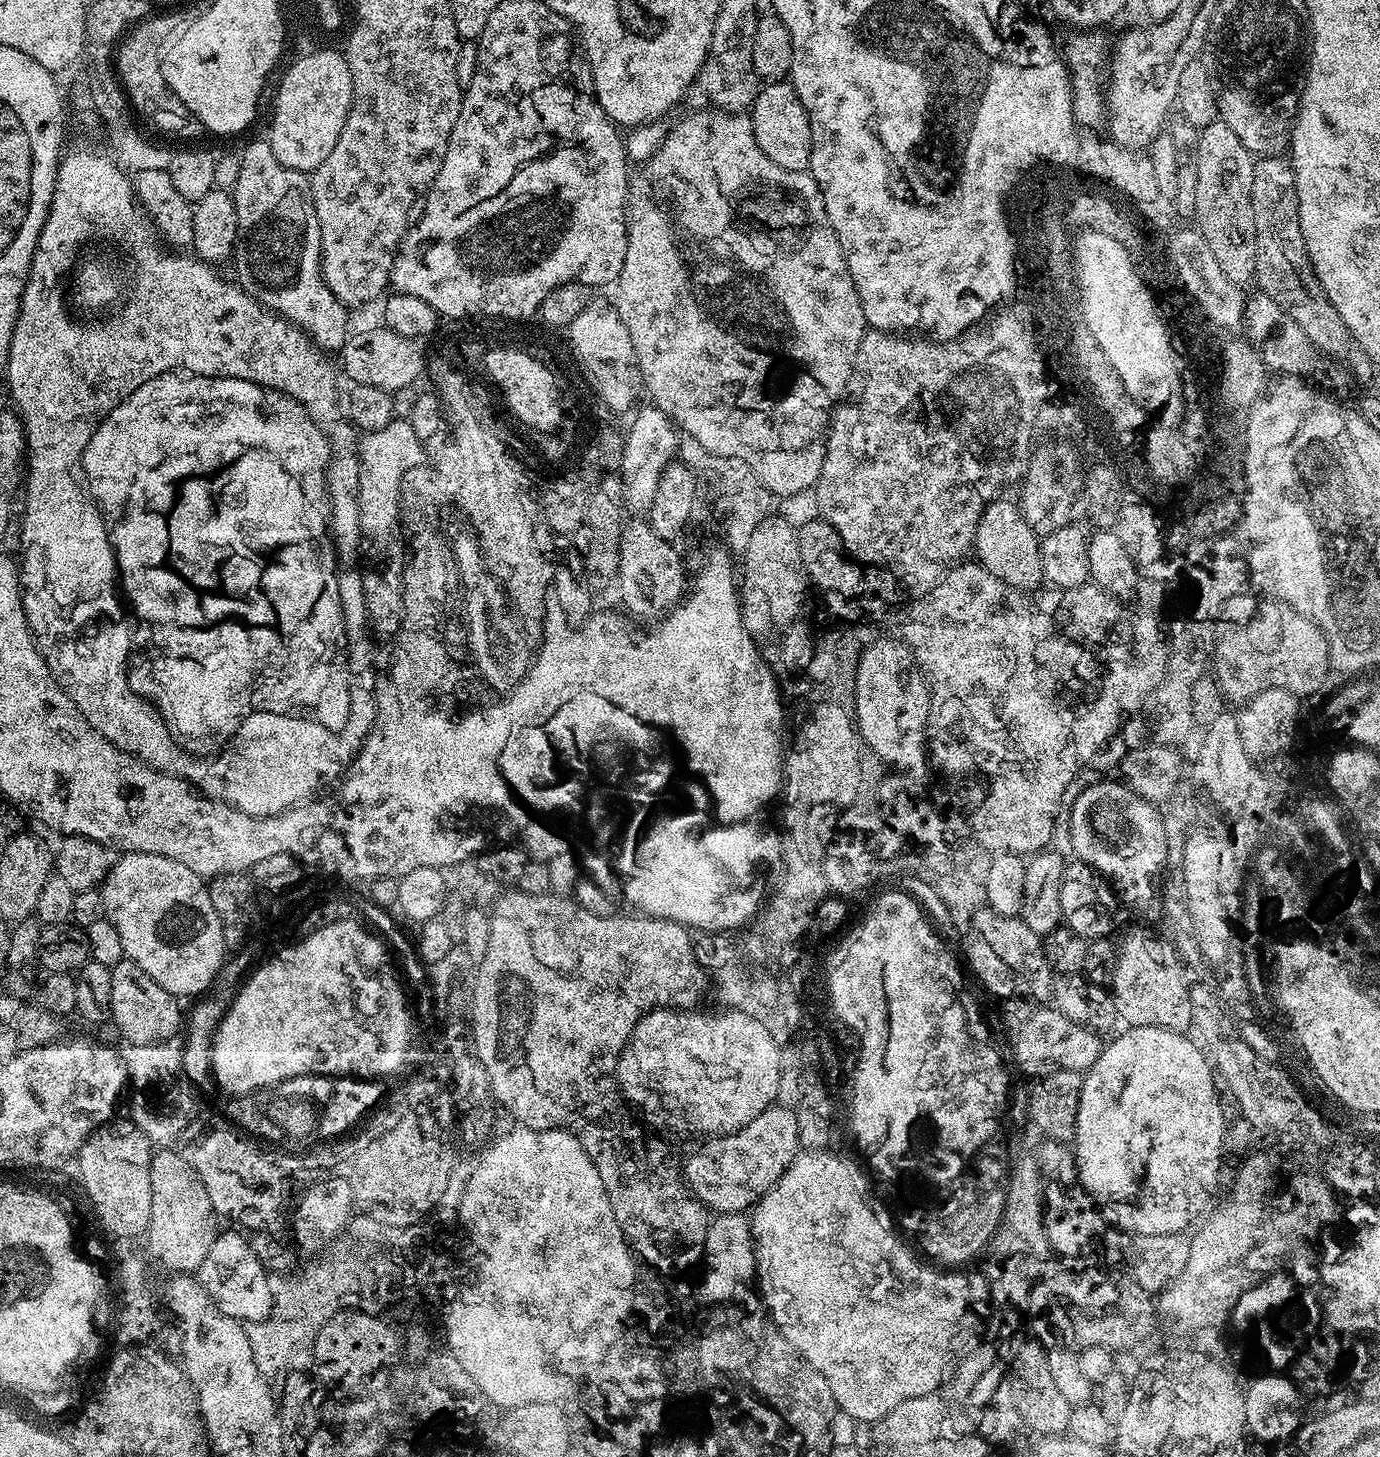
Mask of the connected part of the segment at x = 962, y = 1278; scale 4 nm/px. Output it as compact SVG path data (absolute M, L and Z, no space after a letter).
M832 1150L801 1151L795 1162L777 1178L775 1186L751 1209L750 1223L752 1241L756 1247L754 1284L755 1287L760 1287L759 1299L764 1301L764 1306L776 1324L777 1330L782 1334L782 1338L786 1338L786 1342L794 1346L796 1353L807 1364L814 1366L814 1370L818 1370L822 1378L826 1378L837 1409L850 1414L850 1418L875 1425L877 1420L890 1414L894 1406L902 1406L902 1402L910 1402L910 1398L922 1398L939 1393L940 1383L942 1385L945 1383L946 1377L953 1371L961 1357L981 1339L982 1318L987 1317L990 1312L988 1283L984 1281L983 1275L979 1271L944 1270L948 1272L939 1272L938 1269L931 1268L936 1266L925 1262L919 1255L916 1257L896 1237L896 1232L892 1229L892 1220L888 1217L887 1206L872 1193L863 1170L854 1161L847 1160L844 1156L835 1156Z

